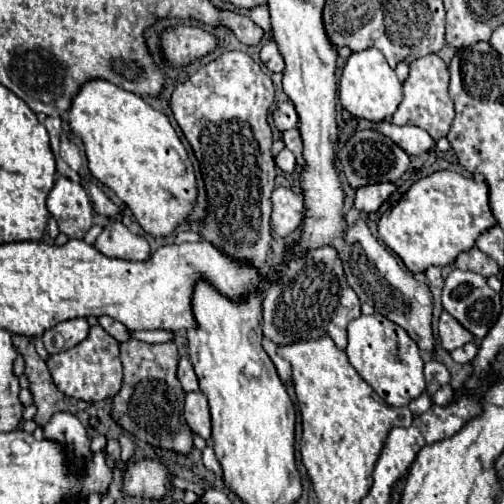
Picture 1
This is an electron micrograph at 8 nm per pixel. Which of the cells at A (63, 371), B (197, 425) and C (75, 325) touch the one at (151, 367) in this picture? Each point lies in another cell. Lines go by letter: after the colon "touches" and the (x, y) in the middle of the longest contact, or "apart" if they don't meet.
A: touches (122, 370)
B: touches (184, 416)
C: apart

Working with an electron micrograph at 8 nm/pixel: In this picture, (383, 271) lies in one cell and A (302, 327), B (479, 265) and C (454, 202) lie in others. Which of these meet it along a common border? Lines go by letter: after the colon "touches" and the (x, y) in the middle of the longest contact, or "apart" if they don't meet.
A: touches (347, 281)
B: apart
C: touches (384, 244)

